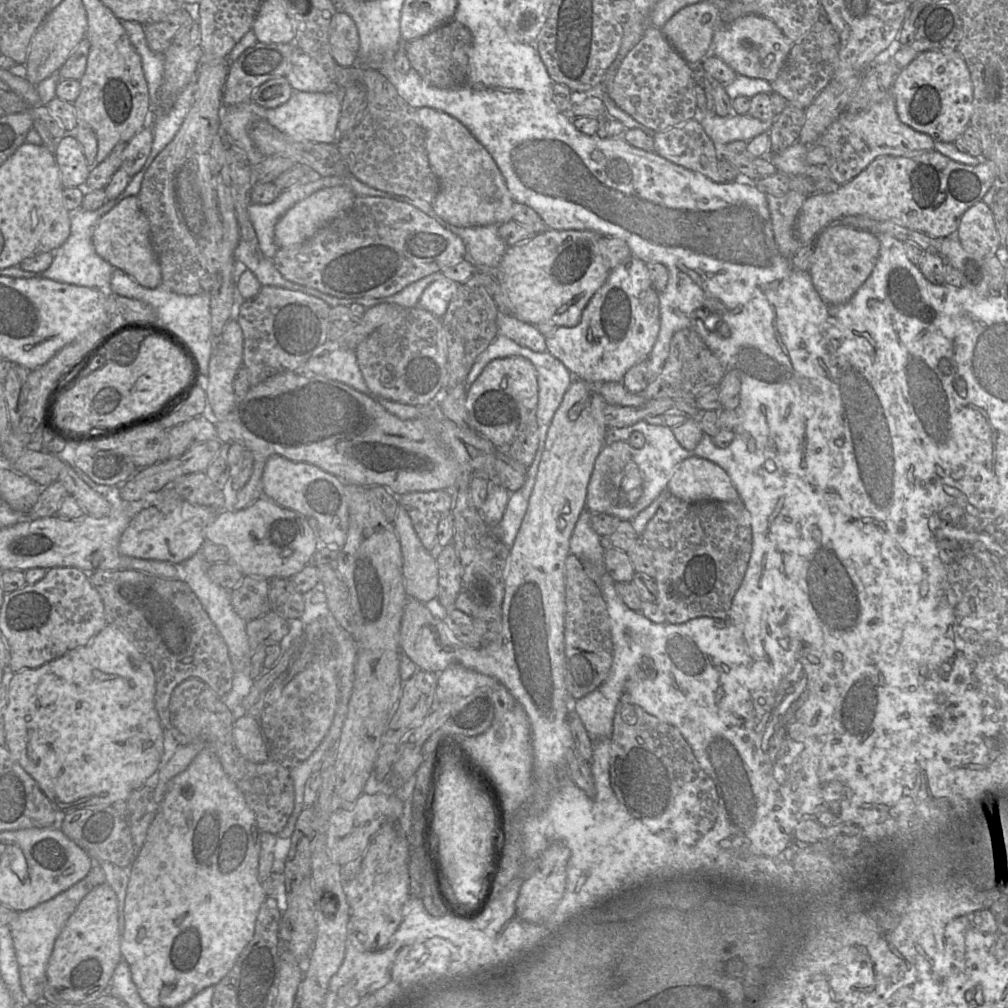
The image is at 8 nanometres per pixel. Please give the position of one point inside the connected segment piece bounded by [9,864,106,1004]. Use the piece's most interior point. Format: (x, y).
(34, 931)

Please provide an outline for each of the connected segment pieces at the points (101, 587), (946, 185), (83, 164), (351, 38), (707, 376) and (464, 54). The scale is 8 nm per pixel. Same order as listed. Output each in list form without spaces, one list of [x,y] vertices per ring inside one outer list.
[[[134,570],[97,571],[89,575],[91,584],[102,599],[106,624],[121,630],[152,667],[156,688],[155,709],[164,730],[170,729],[172,693],[184,681],[192,678],[199,679],[207,684],[220,699],[229,693],[233,683],[233,668],[228,647],[186,583]]]
[[[930,151],[914,157],[883,155],[874,159],[864,170],[841,186],[826,192],[807,196],[797,219],[797,232],[803,246],[814,244],[825,228],[847,216],[869,216],[876,220],[895,222],[911,230],[932,237],[954,237],[961,217],[967,209],[981,201],[998,177],[996,164],[982,159],[977,165],[956,162],[938,151]]]
[[[71,135],[58,140],[54,157],[63,188],[84,188],[90,172],[81,144]]]
[[[344,11],[332,19],[330,49],[335,61],[343,67],[356,65],[359,60],[360,40],[354,20]]]
[[[685,328],[674,333],[669,353],[660,374],[644,389],[647,400],[663,397],[697,398],[705,390],[718,386],[726,370],[716,355],[695,331]]]
[[[450,20],[430,33],[404,43],[411,67],[427,84],[443,89],[458,89],[468,83],[471,76],[473,36],[469,28],[462,23]]]

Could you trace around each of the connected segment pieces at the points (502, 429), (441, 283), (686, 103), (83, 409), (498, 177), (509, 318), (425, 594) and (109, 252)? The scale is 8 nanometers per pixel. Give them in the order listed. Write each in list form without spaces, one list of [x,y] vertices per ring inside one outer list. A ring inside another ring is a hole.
[[[522,356],[493,359],[467,388],[469,425],[496,448],[510,444],[529,416],[536,415],[537,404],[537,371],[532,362]]]
[[[447,277],[435,280],[425,288],[418,305],[441,319],[459,285],[459,283]]]
[[[654,26],[646,30],[639,43],[624,57],[605,92],[621,110],[655,132],[699,117],[694,67],[674,49],[661,28]]]
[[[152,333],[141,342],[132,363],[121,365],[107,361],[103,367],[89,373],[75,386],[62,393],[55,404],[55,422],[61,428],[71,431],[117,429],[130,421],[147,418],[159,412],[191,384],[194,375],[195,365],[191,357],[164,334]]]
[[[421,107],[416,112],[425,132],[430,167],[439,180],[439,191],[431,202],[434,211],[443,220],[457,227],[502,225],[513,220],[512,207],[515,201],[508,190],[506,181],[490,153],[470,130],[459,120],[440,110]]]
[[[500,311],[497,313],[496,325],[499,335],[506,336],[533,351],[546,351],[545,336],[535,326],[519,321],[514,316]]]
[[[399,504],[393,522],[403,558],[403,582],[408,597],[427,603],[437,597],[438,569],[436,558],[419,539],[406,509]]]
[[[136,196],[121,200],[98,220],[92,242],[100,257],[114,268],[125,272],[141,286],[153,289],[161,284],[161,268],[150,240],[149,222],[140,209]]]

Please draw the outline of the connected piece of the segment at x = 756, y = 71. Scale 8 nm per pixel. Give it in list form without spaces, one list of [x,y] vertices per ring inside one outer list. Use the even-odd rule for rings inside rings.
[[[750,13],[730,23],[721,23],[713,36],[710,54],[721,59],[738,75],[772,82],[781,71],[793,45],[794,42],[771,19]]]

